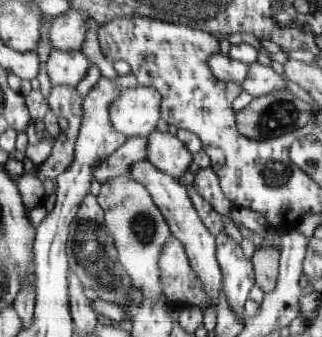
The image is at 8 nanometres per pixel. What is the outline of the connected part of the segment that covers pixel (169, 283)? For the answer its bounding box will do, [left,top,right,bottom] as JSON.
[160,236,209,309]

